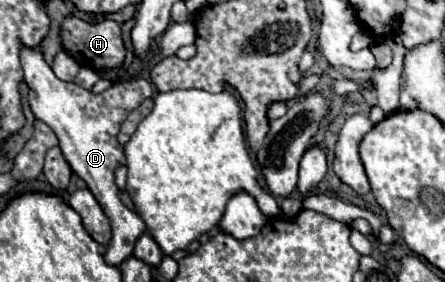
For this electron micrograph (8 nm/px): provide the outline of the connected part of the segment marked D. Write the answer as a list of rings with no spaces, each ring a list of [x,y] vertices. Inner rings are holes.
[[[22,46],[20,62],[22,62],[22,70],[24,70],[24,80],[30,88],[30,92],[28,92],[30,110],[38,120],[46,122],[54,130],[54,134],[60,140],[60,148],[64,152],[66,162],[88,184],[90,192],[100,202],[104,214],[108,216],[108,220],[112,224],[112,240],[106,248],[104,260],[110,266],[120,266],[126,258],[132,256],[134,244],[146,232],[146,226],[144,226],[142,218],[134,210],[126,208],[118,198],[118,186],[114,184],[114,170],[120,164],[126,164],[126,156],[124,156],[124,150],[118,144],[116,136],[118,136],[118,130],[120,130],[120,124],[124,122],[124,118],[134,108],[138,108],[144,98],[150,98],[152,94],[156,94],[154,86],[144,78],[136,78],[136,80],[128,80],[126,84],[116,82],[108,90],[94,94],[74,82],[62,82],[52,72],[52,68],[44,60],[42,52],[36,48]]]

